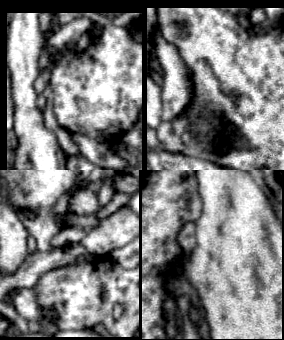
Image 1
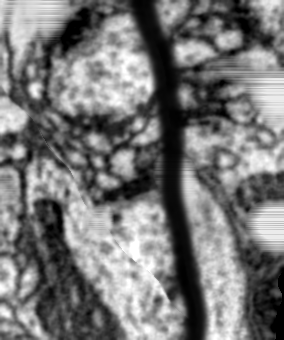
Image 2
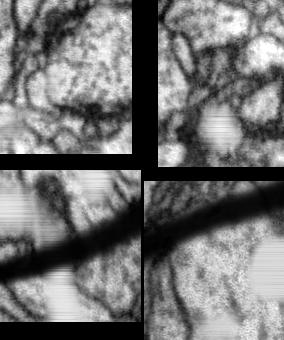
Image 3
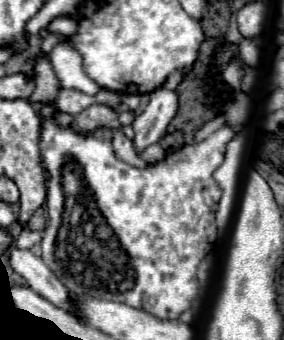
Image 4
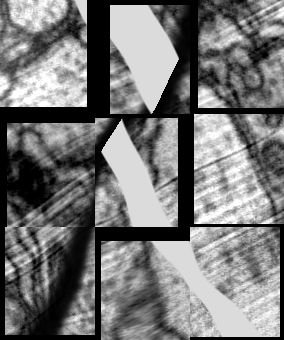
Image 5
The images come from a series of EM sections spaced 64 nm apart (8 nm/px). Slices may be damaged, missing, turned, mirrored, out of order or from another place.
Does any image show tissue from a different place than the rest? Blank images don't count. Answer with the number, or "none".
none

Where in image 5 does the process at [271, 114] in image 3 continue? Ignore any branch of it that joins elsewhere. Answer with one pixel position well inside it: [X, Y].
[220, 33]

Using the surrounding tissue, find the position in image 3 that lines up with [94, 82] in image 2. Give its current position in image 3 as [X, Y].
[90, 74]

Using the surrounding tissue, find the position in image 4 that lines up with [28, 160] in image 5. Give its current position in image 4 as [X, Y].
[62, 83]

